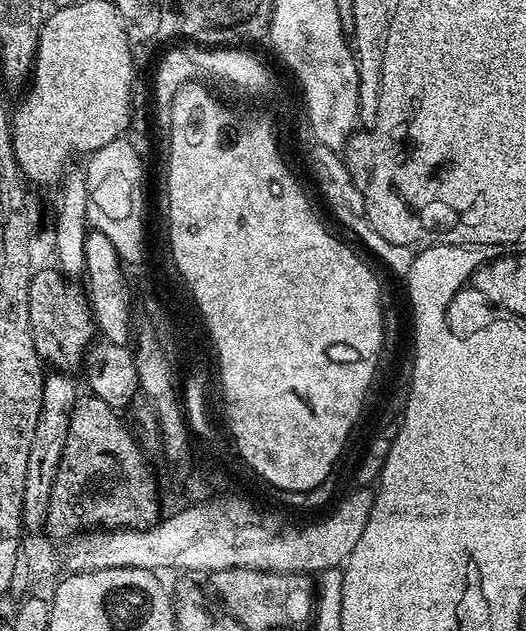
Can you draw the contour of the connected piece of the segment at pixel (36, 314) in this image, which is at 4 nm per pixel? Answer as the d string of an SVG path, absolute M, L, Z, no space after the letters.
M57 268L42 269L33 274L30 278L30 290L28 291L28 319L32 327L32 339L38 352L47 366L58 371L81 370L84 365L84 358L87 349L90 348L96 337L96 324L92 306L87 294L81 288L77 289L77 284L71 283L59 272Z

